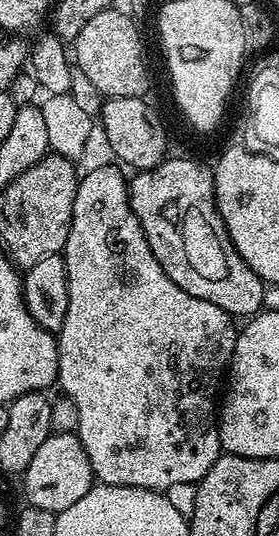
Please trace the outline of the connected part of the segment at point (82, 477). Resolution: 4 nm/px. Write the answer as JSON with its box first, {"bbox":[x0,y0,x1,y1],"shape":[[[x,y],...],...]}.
{"bbox":[22,434,94,514],"shape":[[[51,434],[49,438],[34,452],[30,459],[30,468],[26,468],[22,475],[24,494],[27,505],[34,508],[46,508],[46,512],[60,514],[70,504],[82,500],[86,492],[94,484],[94,475],[90,456],[86,456],[86,448],[82,448],[80,436],[74,434]]]}

